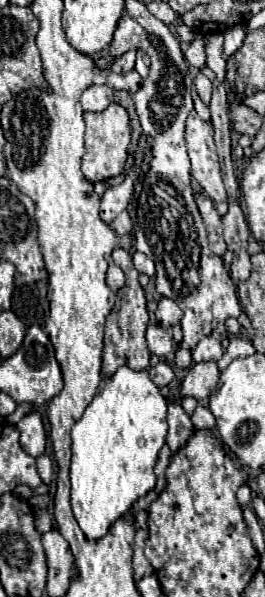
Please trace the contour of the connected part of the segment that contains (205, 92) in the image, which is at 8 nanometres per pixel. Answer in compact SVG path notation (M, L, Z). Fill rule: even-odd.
M203 72L197 74L197 78L195 78L195 88L197 88L197 94L201 96L201 100L203 100L205 104L209 104L209 100L211 100L211 80L209 80Z

